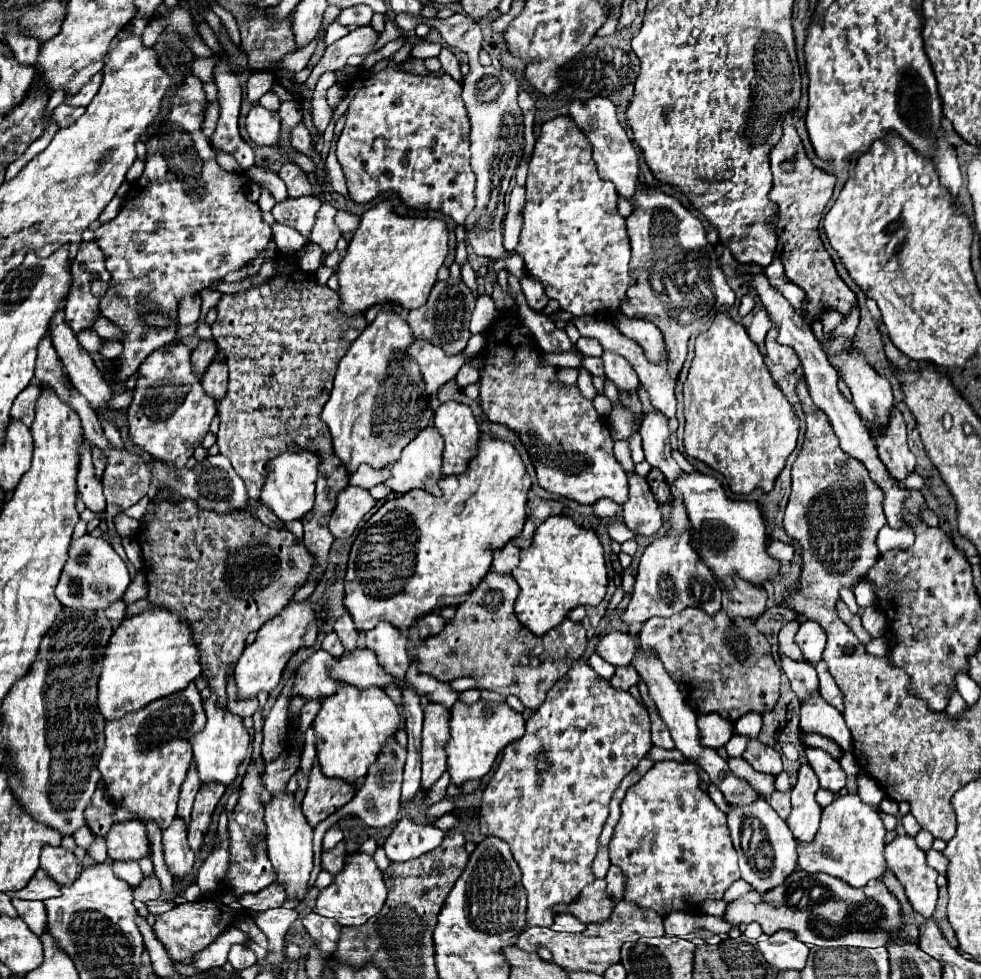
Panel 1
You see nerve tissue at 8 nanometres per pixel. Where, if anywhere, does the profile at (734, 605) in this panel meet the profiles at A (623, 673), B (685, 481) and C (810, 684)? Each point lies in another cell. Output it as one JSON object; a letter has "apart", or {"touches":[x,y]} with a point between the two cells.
{"A":"apart","B":{"touches":[749,582]},"C":"apart"}

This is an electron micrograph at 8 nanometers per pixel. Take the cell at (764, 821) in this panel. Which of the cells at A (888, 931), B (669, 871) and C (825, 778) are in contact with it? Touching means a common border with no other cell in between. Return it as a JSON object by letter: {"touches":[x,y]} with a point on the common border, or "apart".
{"A":{"touches":[774,887]},"B":{"touches":[733,845]},"C":"apart"}

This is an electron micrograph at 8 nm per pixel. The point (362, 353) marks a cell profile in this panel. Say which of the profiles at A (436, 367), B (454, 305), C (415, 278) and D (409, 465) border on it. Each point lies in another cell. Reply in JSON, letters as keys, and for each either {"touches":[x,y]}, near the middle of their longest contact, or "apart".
{"A":{"touches":[417,367]},"B":{"touches":[410,328]},"C":{"touches":[394,305]},"D":{"touches":[406,445]}}

